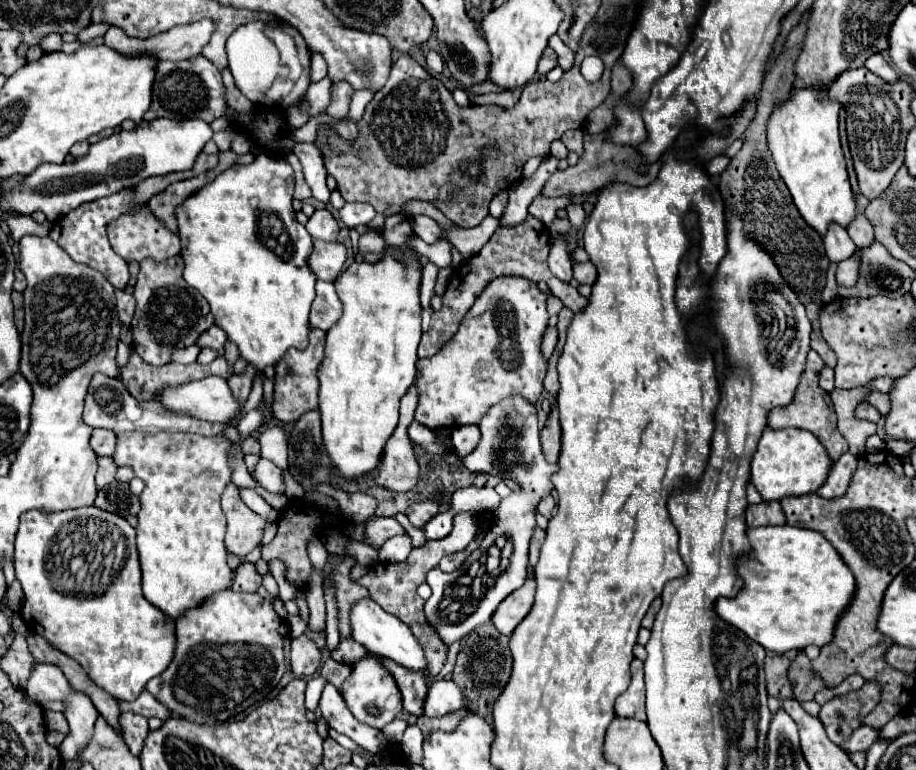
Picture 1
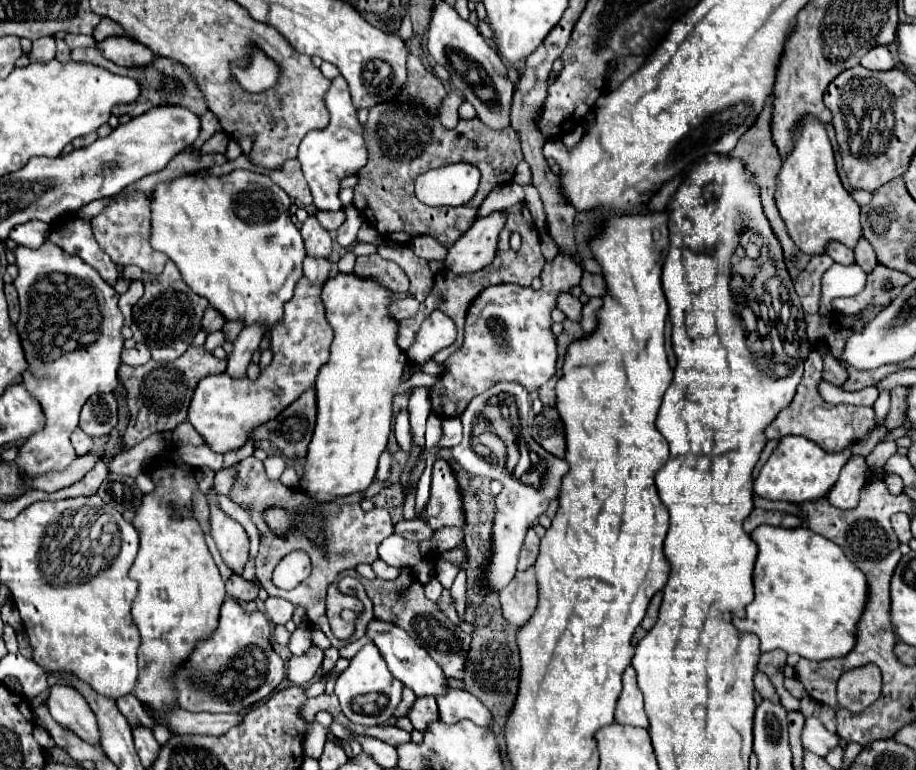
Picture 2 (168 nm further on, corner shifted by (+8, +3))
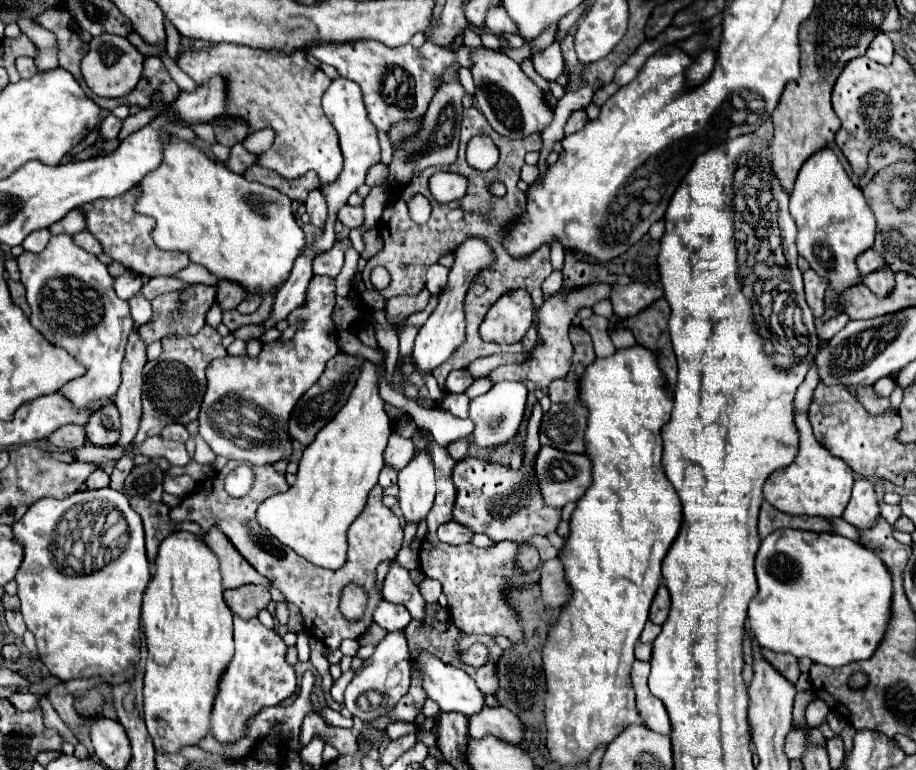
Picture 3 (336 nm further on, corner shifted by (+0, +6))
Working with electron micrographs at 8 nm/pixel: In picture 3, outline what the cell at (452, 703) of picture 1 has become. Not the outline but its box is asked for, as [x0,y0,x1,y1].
[468,706,526,746]

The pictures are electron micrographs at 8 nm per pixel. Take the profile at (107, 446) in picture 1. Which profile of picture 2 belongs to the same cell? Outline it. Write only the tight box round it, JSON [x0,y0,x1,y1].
[72,429,94,455]

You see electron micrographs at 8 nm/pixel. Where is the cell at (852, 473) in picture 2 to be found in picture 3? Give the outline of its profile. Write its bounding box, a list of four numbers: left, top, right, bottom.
[842,478,880,530]

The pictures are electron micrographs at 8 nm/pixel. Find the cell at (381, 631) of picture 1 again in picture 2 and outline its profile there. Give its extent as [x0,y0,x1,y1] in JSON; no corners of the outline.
[366,619,446,697]

